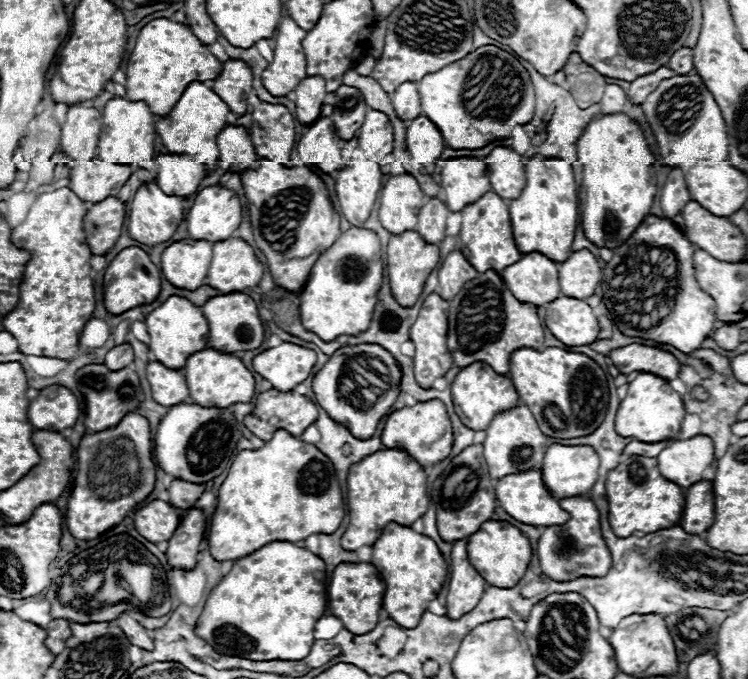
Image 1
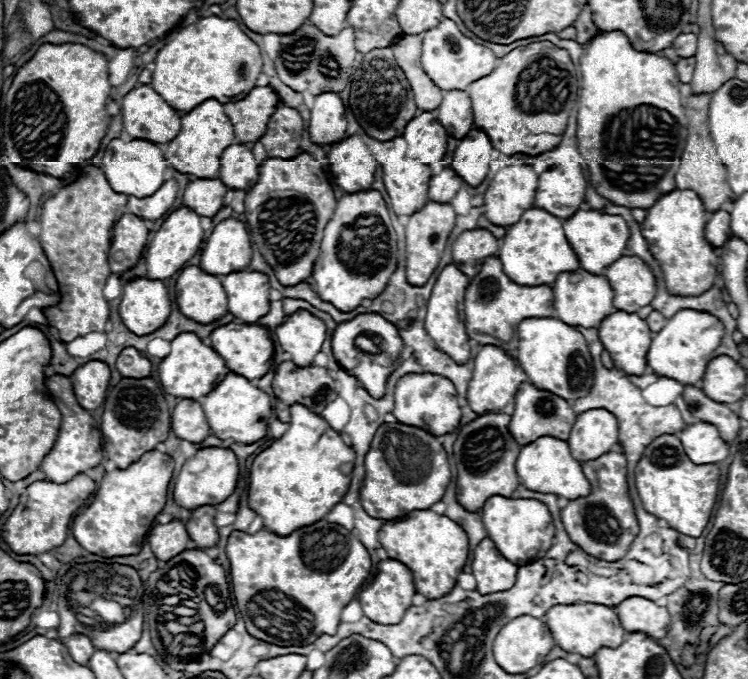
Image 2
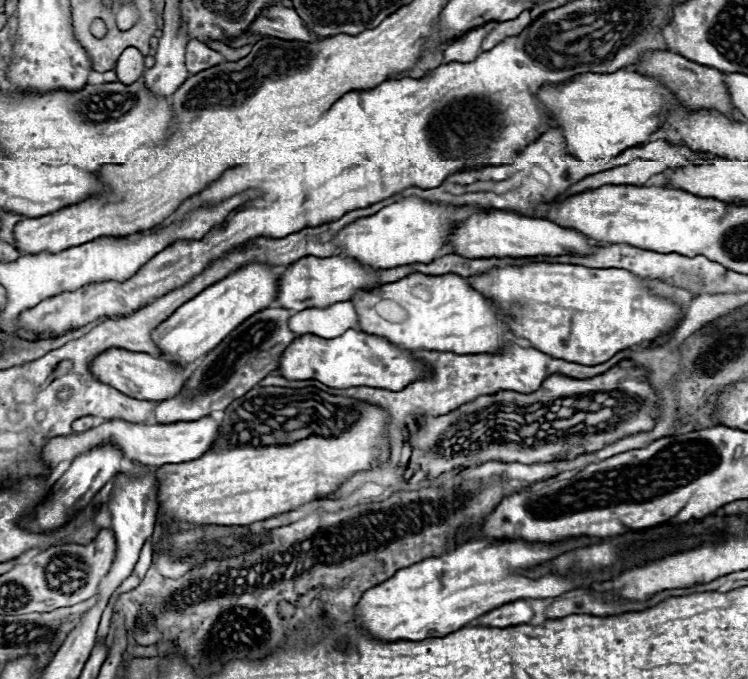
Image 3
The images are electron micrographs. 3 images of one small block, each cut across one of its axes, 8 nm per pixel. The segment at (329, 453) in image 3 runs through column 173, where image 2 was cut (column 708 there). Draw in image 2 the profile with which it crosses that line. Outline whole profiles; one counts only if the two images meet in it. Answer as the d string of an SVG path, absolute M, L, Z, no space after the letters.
M664 434L644 448L640 462L636 464L636 490L646 512L668 522L668 526L684 536L698 538L710 522L716 494L718 494L720 470L716 464L694 464L686 458L682 444L676 436Z

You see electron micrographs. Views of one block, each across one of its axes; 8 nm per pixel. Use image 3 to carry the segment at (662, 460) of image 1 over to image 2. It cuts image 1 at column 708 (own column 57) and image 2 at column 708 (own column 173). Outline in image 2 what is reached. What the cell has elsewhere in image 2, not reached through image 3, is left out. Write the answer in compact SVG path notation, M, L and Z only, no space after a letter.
M708 422L686 426L678 434L678 440L694 464L716 464L730 456L728 444L724 444L718 430Z

